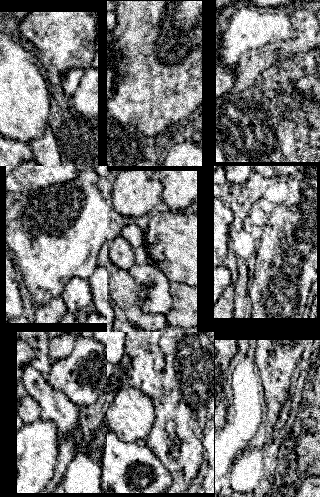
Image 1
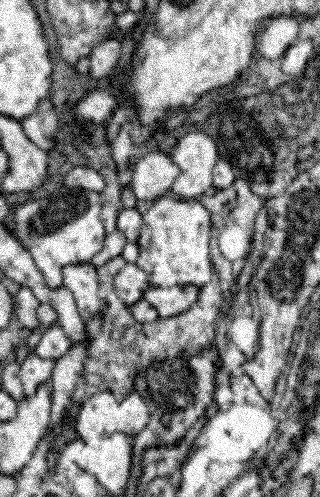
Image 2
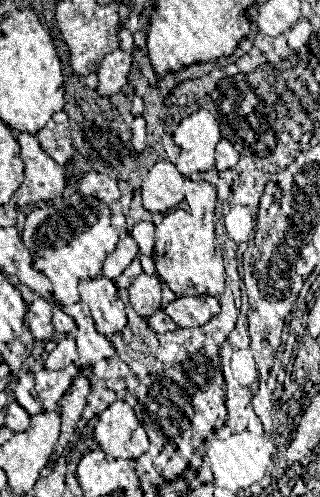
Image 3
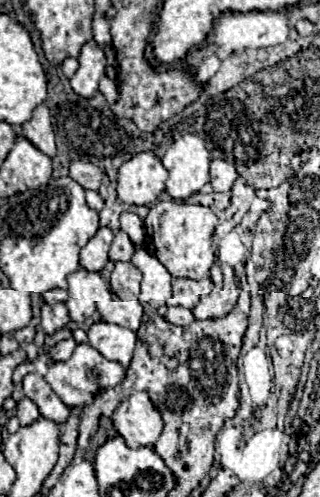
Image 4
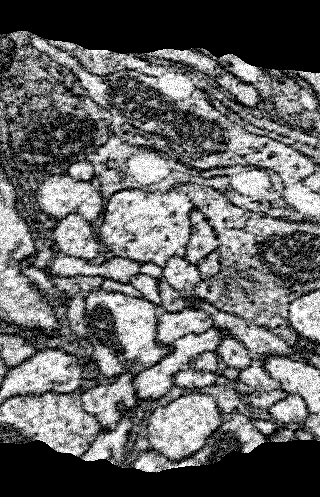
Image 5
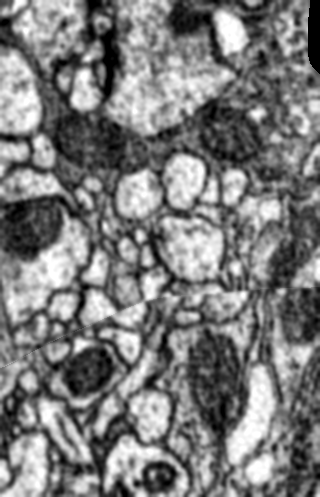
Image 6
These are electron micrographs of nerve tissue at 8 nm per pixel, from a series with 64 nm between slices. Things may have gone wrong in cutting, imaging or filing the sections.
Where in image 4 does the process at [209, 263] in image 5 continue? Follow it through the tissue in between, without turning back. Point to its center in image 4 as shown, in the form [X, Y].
[176, 315]

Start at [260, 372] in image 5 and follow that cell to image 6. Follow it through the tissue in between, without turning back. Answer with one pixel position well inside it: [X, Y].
[93, 370]

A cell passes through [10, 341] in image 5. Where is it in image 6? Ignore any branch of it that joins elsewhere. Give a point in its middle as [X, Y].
[45, 155]

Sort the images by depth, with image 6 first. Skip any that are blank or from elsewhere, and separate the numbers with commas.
6, 1, 4, 3, 2, 5

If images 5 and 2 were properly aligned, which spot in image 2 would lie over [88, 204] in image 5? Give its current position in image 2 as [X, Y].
[190, 181]

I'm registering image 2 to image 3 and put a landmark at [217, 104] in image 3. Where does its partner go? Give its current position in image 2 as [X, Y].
[214, 128]

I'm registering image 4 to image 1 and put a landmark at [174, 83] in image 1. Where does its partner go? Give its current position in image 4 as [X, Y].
[172, 81]

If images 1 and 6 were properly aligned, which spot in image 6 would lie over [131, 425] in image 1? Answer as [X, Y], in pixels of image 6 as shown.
[145, 425]

